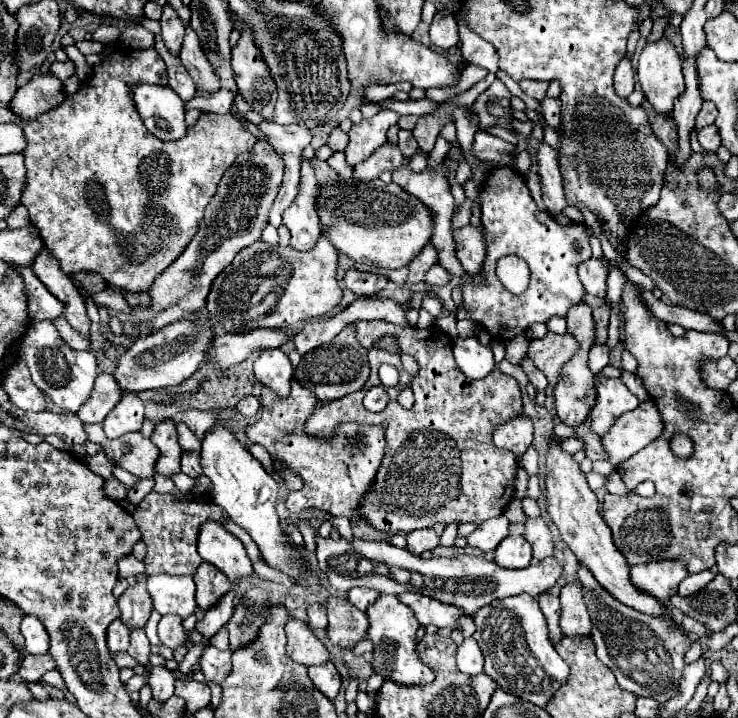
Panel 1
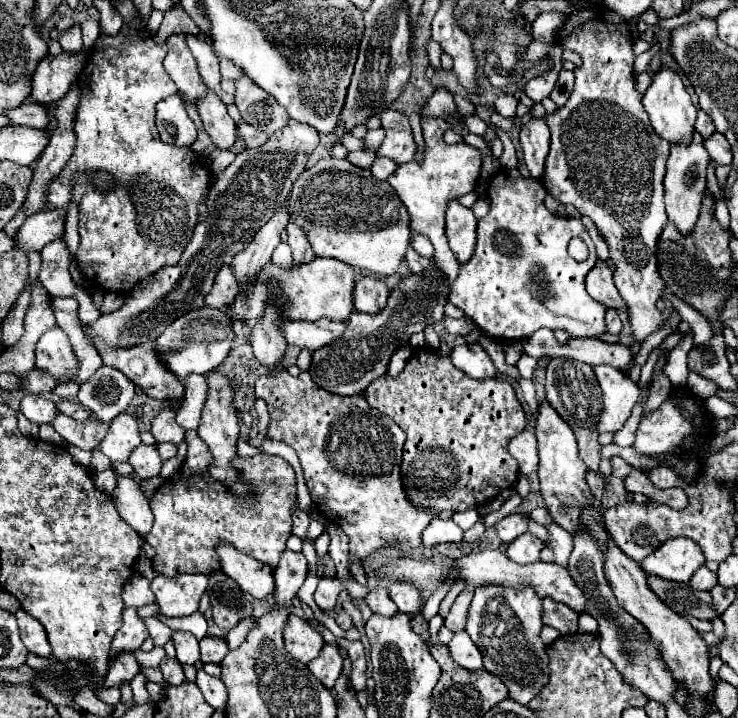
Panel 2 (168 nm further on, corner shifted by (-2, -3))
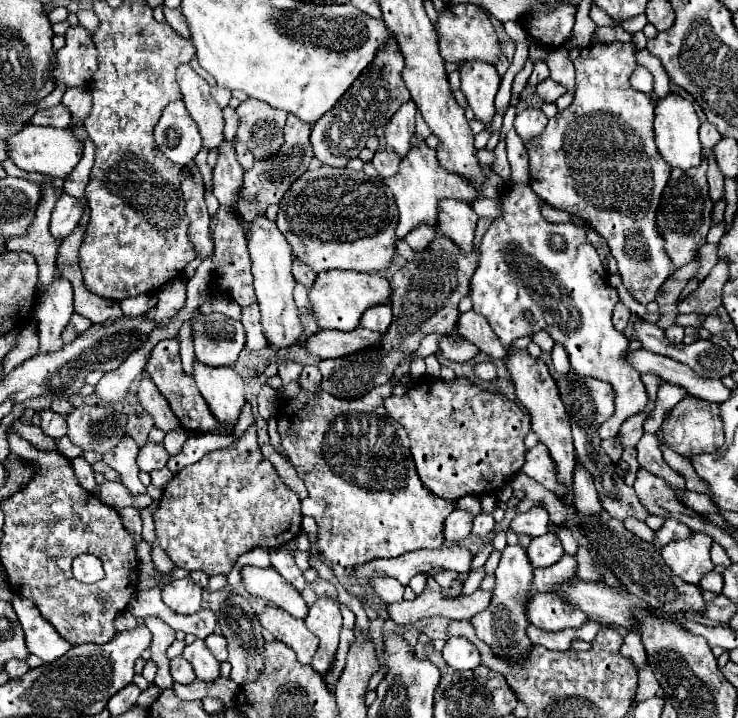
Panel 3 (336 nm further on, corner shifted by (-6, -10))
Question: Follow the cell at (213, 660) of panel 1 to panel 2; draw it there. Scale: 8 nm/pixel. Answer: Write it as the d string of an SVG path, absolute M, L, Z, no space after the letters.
M206 635L200 641L200 653L202 653L202 663L220 663L222 657L226 657L226 653L228 653L224 637Z

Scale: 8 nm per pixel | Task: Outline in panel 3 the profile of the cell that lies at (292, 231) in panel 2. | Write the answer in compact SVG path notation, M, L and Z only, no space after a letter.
M294 258L292 274L294 274L294 280L296 280L296 282L300 282L300 284L304 284L306 288L310 288L310 286L312 286L312 282L314 282L314 278L316 278L314 270L312 270L306 262L302 262L300 258Z

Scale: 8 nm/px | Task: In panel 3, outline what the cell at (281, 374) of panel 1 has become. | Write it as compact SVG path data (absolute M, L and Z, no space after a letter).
M266 216L256 218L248 232L248 250L252 258L252 274L254 274L254 292L260 304L260 322L264 328L264 336L272 350L290 348L298 342L302 334L302 324L298 316L298 308L292 298L294 278L292 278L292 250L286 242L284 234L270 222Z

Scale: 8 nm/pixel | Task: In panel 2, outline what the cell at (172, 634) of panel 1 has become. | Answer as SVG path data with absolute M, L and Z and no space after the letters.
M174 631L172 633L174 645L176 645L176 657L180 663L188 663L188 665L196 665L200 661L200 649L198 649L198 639L194 639L194 635L190 633L182 633L182 631Z

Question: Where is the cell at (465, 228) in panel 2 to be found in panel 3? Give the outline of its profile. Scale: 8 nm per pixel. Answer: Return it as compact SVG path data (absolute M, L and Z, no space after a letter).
M442 200L438 212L438 230L448 236L462 254L470 254L474 248L474 230L478 216L470 204L460 200Z

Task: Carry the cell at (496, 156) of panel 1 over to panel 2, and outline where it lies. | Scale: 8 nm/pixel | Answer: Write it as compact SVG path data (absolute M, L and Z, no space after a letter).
M422 117L422 129L424 129L424 141L426 141L426 147L422 151L422 161L402 163L386 181L394 187L394 191L406 205L408 215L410 215L410 229L426 235L432 241L434 251L436 251L434 253L436 265L446 275L448 283L452 285L454 279L458 277L460 263L456 261L456 255L450 251L446 235L444 235L446 203L450 199L458 199L475 189L480 172L480 151L466 143L458 143L458 145L444 143L442 133L447 130L461 132L460 125L452 127L444 119Z

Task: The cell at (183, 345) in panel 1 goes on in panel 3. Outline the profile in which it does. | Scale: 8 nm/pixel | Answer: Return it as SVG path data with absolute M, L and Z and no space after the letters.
M200 314L192 320L192 330L194 330L194 350L196 350L196 360L206 364L206 366L232 366L238 360L240 350L244 348L244 330L238 320L226 318L224 314Z

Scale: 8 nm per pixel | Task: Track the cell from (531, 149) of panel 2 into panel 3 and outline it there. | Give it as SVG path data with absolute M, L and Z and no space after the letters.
M526 108L514 120L514 128L526 146L542 136L542 130L546 128L546 124L548 124L548 118L542 114L542 110L534 110L534 108Z

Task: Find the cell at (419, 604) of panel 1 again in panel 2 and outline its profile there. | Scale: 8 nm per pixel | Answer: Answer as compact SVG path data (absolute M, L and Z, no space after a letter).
M394 583L388 589L390 599L398 605L402 613L418 613L420 609L420 591L416 587L410 587L410 583Z

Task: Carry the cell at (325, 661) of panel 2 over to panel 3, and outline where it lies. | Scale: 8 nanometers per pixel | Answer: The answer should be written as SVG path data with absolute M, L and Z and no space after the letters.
M330 598L318 600L308 610L304 622L320 638L320 648L312 658L312 668L324 676L332 668L338 650L338 632L342 628L342 614L338 610L338 604Z

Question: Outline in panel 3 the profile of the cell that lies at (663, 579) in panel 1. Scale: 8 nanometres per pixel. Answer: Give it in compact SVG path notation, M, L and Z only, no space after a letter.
M694 532L694 538L678 540L660 550L662 560L666 566L688 584L698 584L704 574L714 570L710 560L710 546L712 538L700 532Z

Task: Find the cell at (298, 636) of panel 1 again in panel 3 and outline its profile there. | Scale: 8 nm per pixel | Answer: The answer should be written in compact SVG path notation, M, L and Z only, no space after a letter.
M266 606L266 610L260 614L260 624L272 632L276 640L290 646L300 664L306 666L312 662L312 656L318 650L318 638L306 628L304 620L286 614L282 608Z

